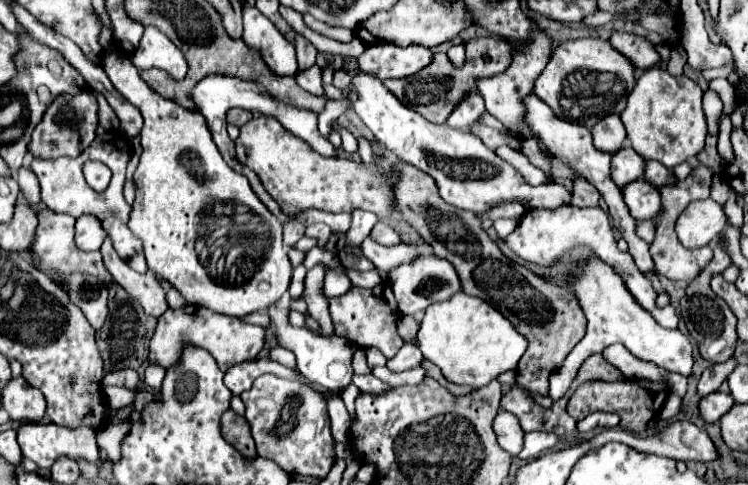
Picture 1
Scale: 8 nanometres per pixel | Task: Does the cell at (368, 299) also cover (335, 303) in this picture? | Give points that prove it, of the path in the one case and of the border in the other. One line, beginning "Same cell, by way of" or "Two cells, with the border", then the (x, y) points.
Same cell, by way of (369, 308), (356, 308), (344, 313)

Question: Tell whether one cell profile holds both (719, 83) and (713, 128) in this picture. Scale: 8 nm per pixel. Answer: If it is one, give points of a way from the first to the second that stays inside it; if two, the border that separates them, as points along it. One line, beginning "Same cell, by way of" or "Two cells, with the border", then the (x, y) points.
Two cells, with the border (709, 89), (712, 89), (713, 91), (716, 91), (716, 94), (719, 94), (720, 100), (723, 104), (723, 113)

